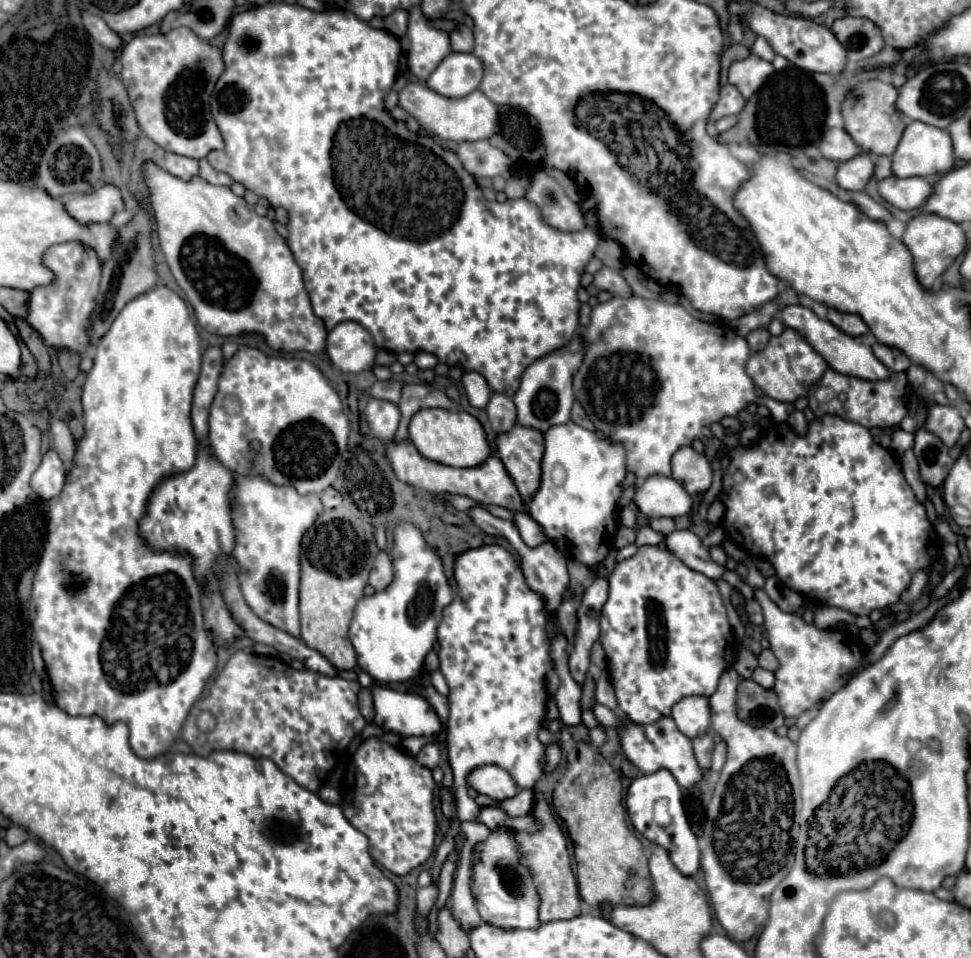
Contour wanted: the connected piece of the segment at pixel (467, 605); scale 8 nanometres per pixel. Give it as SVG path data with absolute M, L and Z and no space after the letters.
M482 545L476 549L462 551L454 561L454 581L458 591L448 607L442 611L442 621L438 625L438 643L440 643L440 671L446 677L450 687L448 703L448 763L454 773L452 797L456 817L460 821L474 819L478 805L468 797L468 775L476 767L498 765L506 769L520 789L534 787L542 775L542 761L546 747L538 741L538 731L546 717L546 673L554 667L550 659L550 639L548 639L548 621L554 619L546 611L546 601L536 591L530 591L526 585L520 561L502 545Z

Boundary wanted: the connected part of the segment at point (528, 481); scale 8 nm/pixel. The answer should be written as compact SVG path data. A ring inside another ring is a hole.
M514 425L510 431L496 435L496 451L518 493L528 499L540 483L540 459L544 453L542 433L532 427Z

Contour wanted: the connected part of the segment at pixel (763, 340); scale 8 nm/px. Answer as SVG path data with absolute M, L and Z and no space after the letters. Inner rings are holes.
M754 329L754 331L750 331L750 333L746 335L746 341L748 341L752 353L754 353L754 351L762 351L762 349L766 347L768 339L770 339L770 333L768 333L766 329Z

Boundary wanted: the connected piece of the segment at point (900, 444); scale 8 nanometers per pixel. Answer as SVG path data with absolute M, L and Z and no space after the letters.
M898 429L892 434L891 448L895 450L898 455L902 455L907 449L913 447L914 438L913 433Z

